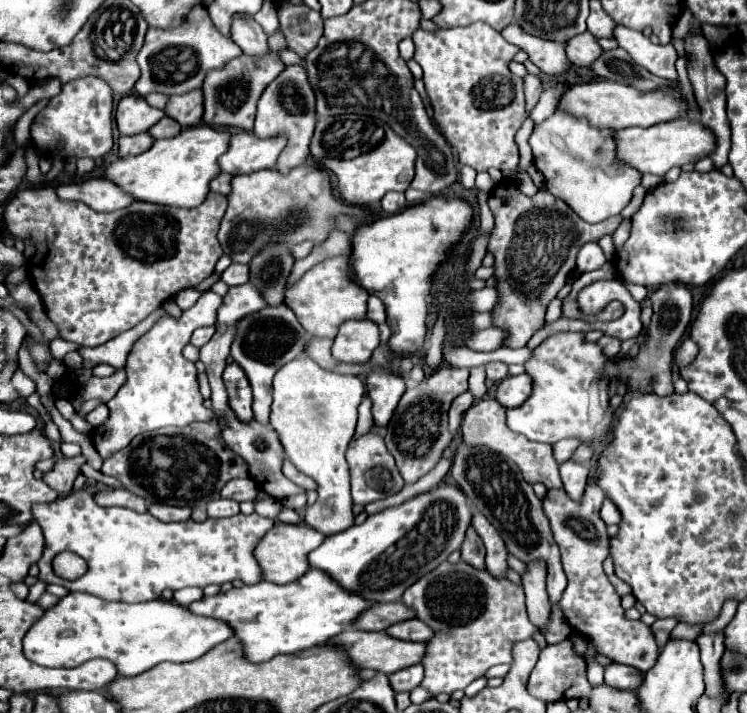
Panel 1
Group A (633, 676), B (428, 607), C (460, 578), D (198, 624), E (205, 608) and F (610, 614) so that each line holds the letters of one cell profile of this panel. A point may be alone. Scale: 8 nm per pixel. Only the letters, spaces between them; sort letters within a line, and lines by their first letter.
A
B C
D
E
F

